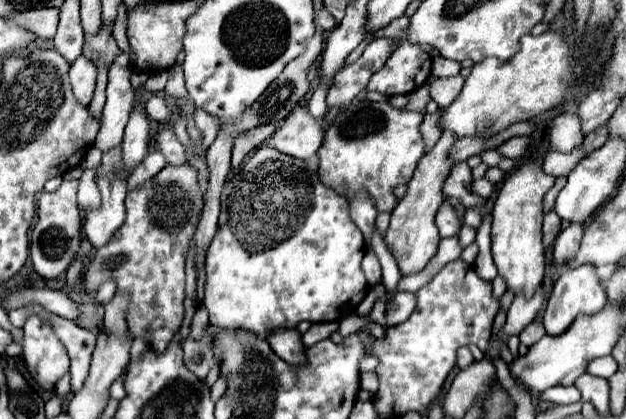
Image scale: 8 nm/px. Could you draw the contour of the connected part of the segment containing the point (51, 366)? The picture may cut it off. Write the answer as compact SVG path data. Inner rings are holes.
M29 315L23 331L23 363L45 391L53 391L55 383L69 371L69 355L51 323L39 315Z

